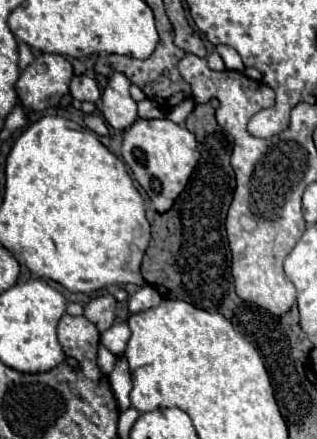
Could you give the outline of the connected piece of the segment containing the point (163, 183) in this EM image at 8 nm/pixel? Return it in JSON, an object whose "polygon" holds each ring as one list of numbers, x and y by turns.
{"polygon":[[136,119,134,125,130,125,124,133,120,153,128,163,128,167,134,171,134,179,146,191,158,213,166,213,174,205,176,197,184,191,200,159,196,137,188,129,172,123,170,119,150,119,150,121]]}

